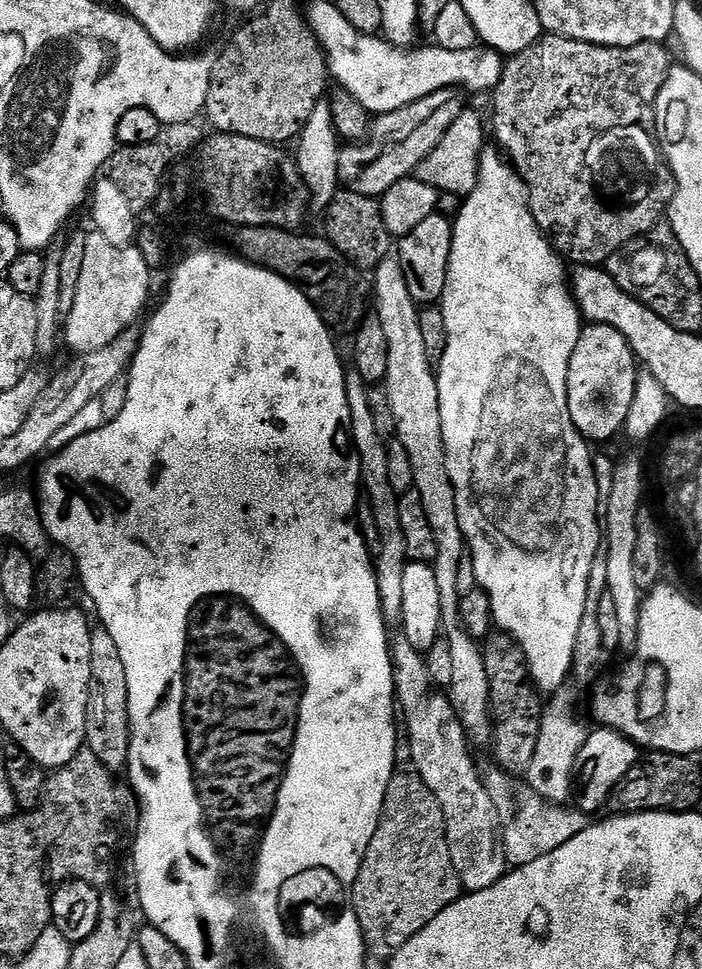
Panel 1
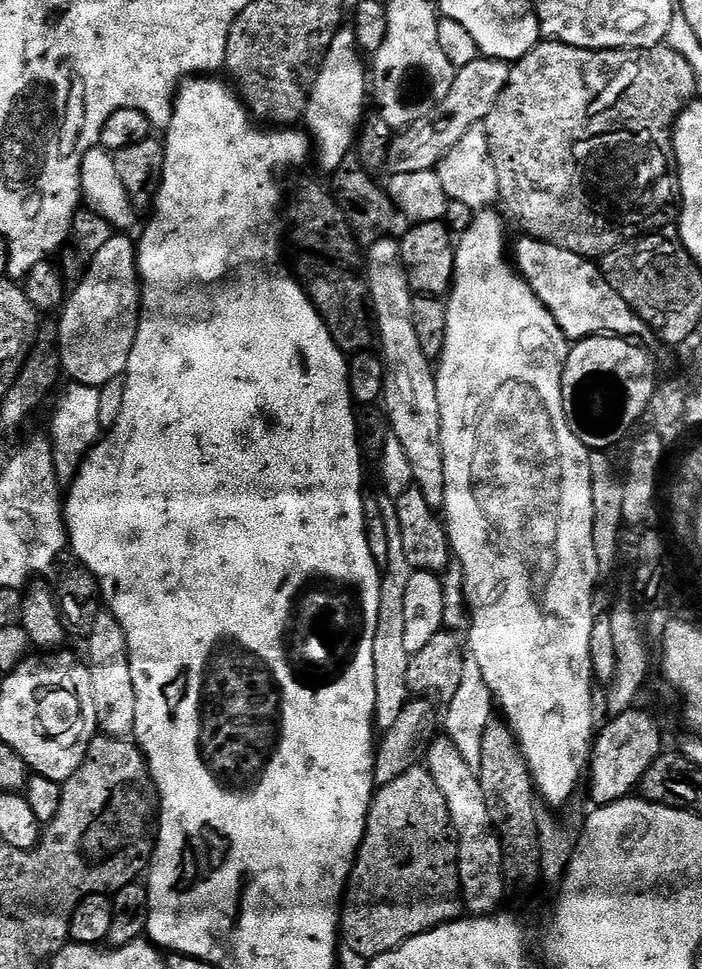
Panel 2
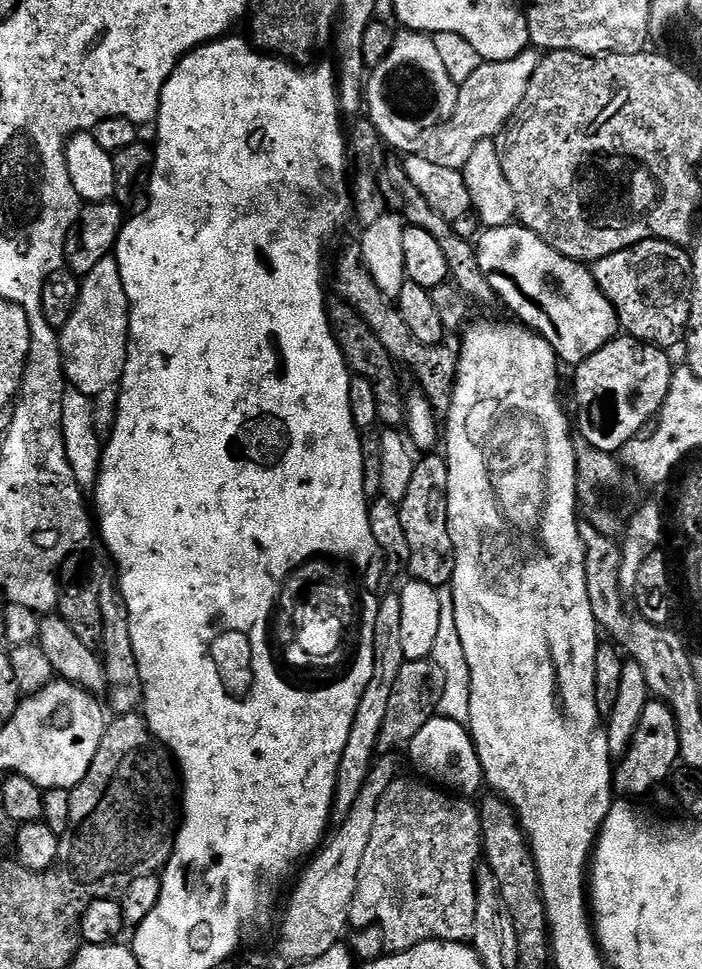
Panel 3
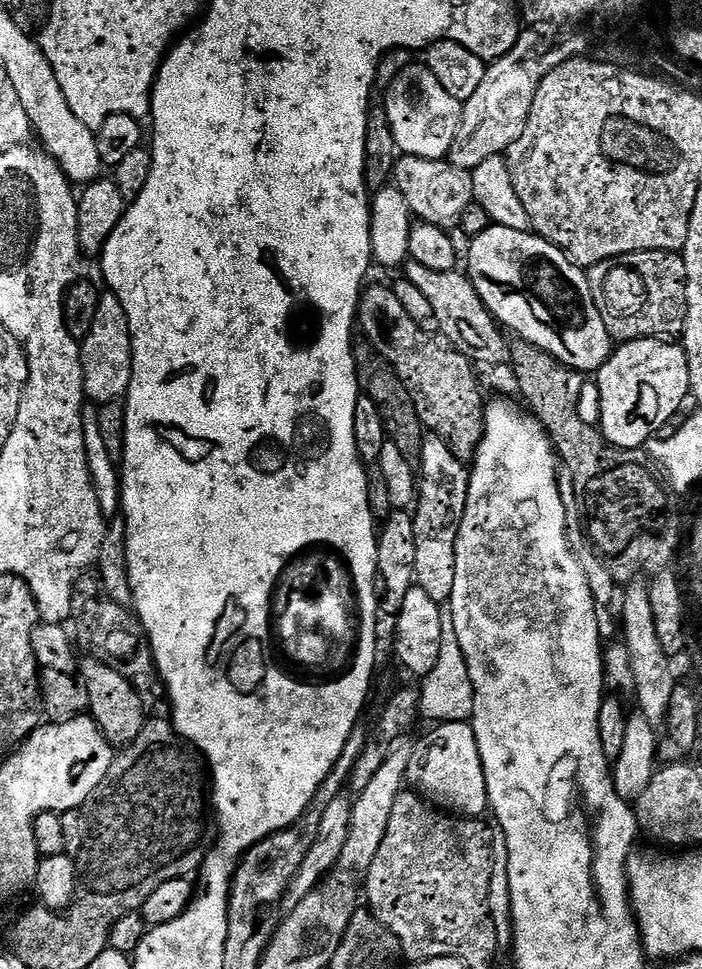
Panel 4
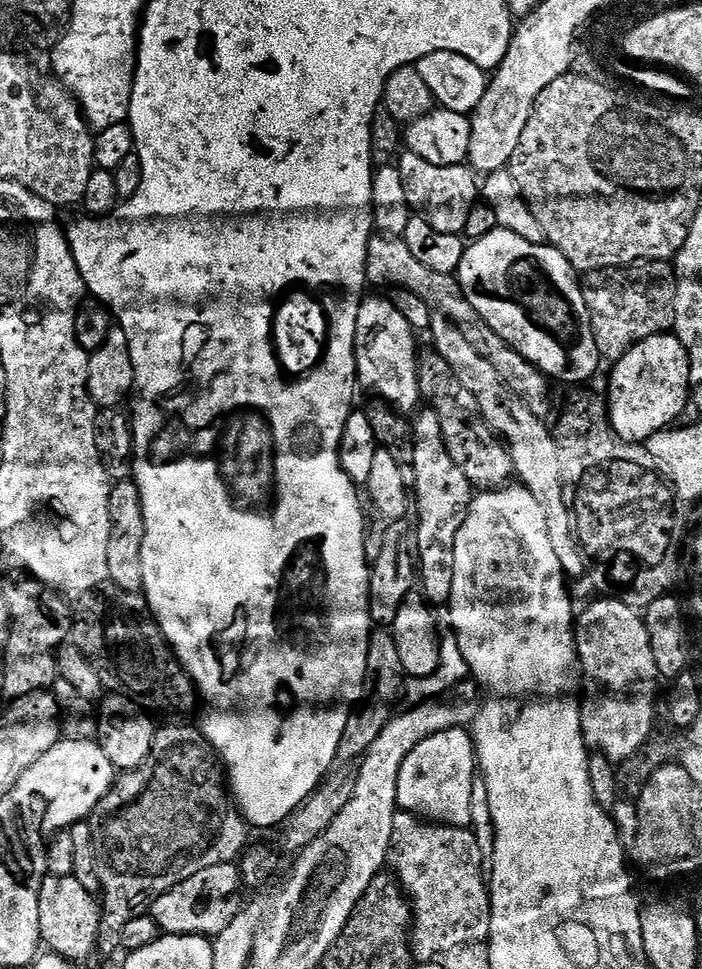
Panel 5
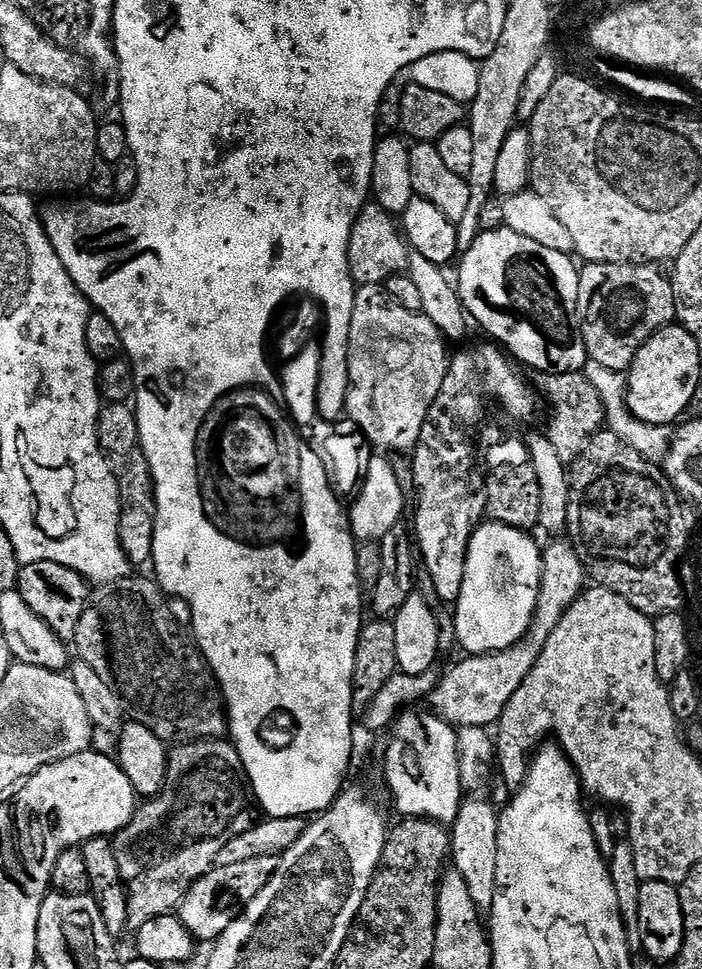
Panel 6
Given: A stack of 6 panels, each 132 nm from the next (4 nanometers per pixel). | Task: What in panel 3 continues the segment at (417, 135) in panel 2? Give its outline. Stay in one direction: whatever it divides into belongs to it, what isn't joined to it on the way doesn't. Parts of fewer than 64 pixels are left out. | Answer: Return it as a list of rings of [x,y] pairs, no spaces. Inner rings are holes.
[[[529,50],[512,60],[481,63],[480,68],[474,70],[474,74],[470,74],[464,84],[459,85],[456,113],[431,137],[426,148],[427,159],[438,166],[463,169],[470,154],[474,154],[474,146],[478,146],[478,142],[499,137],[507,129],[526,98],[530,78],[534,78],[541,59],[539,51]]]

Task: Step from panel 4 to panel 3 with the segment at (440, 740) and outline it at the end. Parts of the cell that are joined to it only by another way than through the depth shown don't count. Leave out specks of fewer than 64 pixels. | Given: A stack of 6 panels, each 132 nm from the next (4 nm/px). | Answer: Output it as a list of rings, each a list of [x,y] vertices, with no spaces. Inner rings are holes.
[[[437,714],[414,736],[410,749],[412,760],[416,763],[417,770],[421,772],[417,773],[427,778],[433,785],[464,798],[475,797],[475,792],[480,787],[482,789],[485,787],[482,762],[478,758],[476,744],[472,741],[472,733],[465,725]]]

